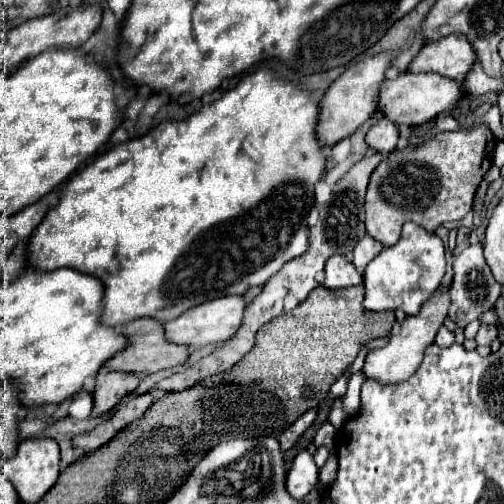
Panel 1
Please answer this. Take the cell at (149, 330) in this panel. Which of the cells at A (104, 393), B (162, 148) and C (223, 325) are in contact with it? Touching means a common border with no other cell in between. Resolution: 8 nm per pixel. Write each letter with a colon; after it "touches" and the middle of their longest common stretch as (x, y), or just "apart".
A: touches (123, 371)
B: touches (153, 318)
C: touches (173, 341)

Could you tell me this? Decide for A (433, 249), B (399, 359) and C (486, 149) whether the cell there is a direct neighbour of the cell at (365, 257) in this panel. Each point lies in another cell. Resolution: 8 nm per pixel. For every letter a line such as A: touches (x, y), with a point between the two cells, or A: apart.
A: touches (371, 261)
B: apart
C: touches (376, 240)

